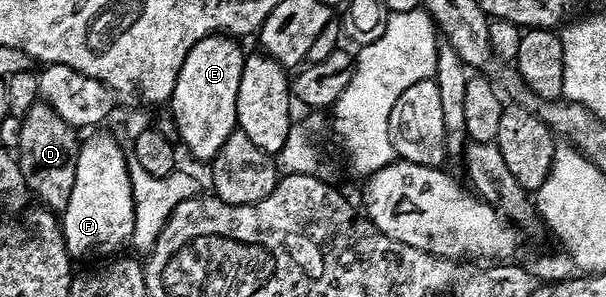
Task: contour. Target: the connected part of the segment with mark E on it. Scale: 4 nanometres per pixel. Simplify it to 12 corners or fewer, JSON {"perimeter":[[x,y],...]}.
{"perimeter":[[209,34],[184,56],[168,109],[194,158],[238,125],[246,54]]}

